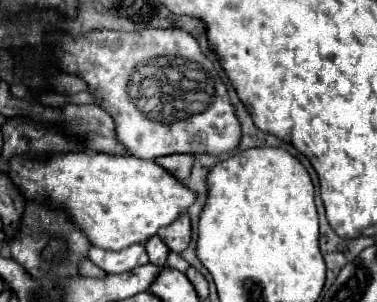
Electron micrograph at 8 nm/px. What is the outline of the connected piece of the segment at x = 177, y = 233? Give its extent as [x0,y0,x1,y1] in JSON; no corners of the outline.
[158,215,190,253]

